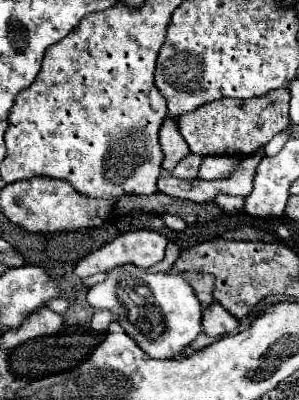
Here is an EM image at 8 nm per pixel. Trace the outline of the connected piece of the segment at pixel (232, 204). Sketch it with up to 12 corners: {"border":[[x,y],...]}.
{"border":[[216,196],[214,200],[226,212],[244,210],[240,196]]}

